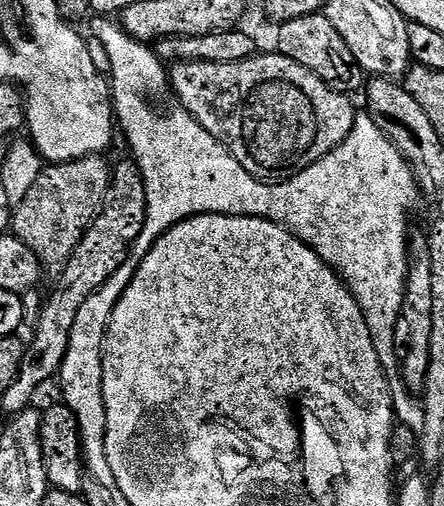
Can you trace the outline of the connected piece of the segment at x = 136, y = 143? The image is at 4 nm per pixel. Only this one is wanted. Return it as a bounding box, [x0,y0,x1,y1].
[58,17,426,477]

